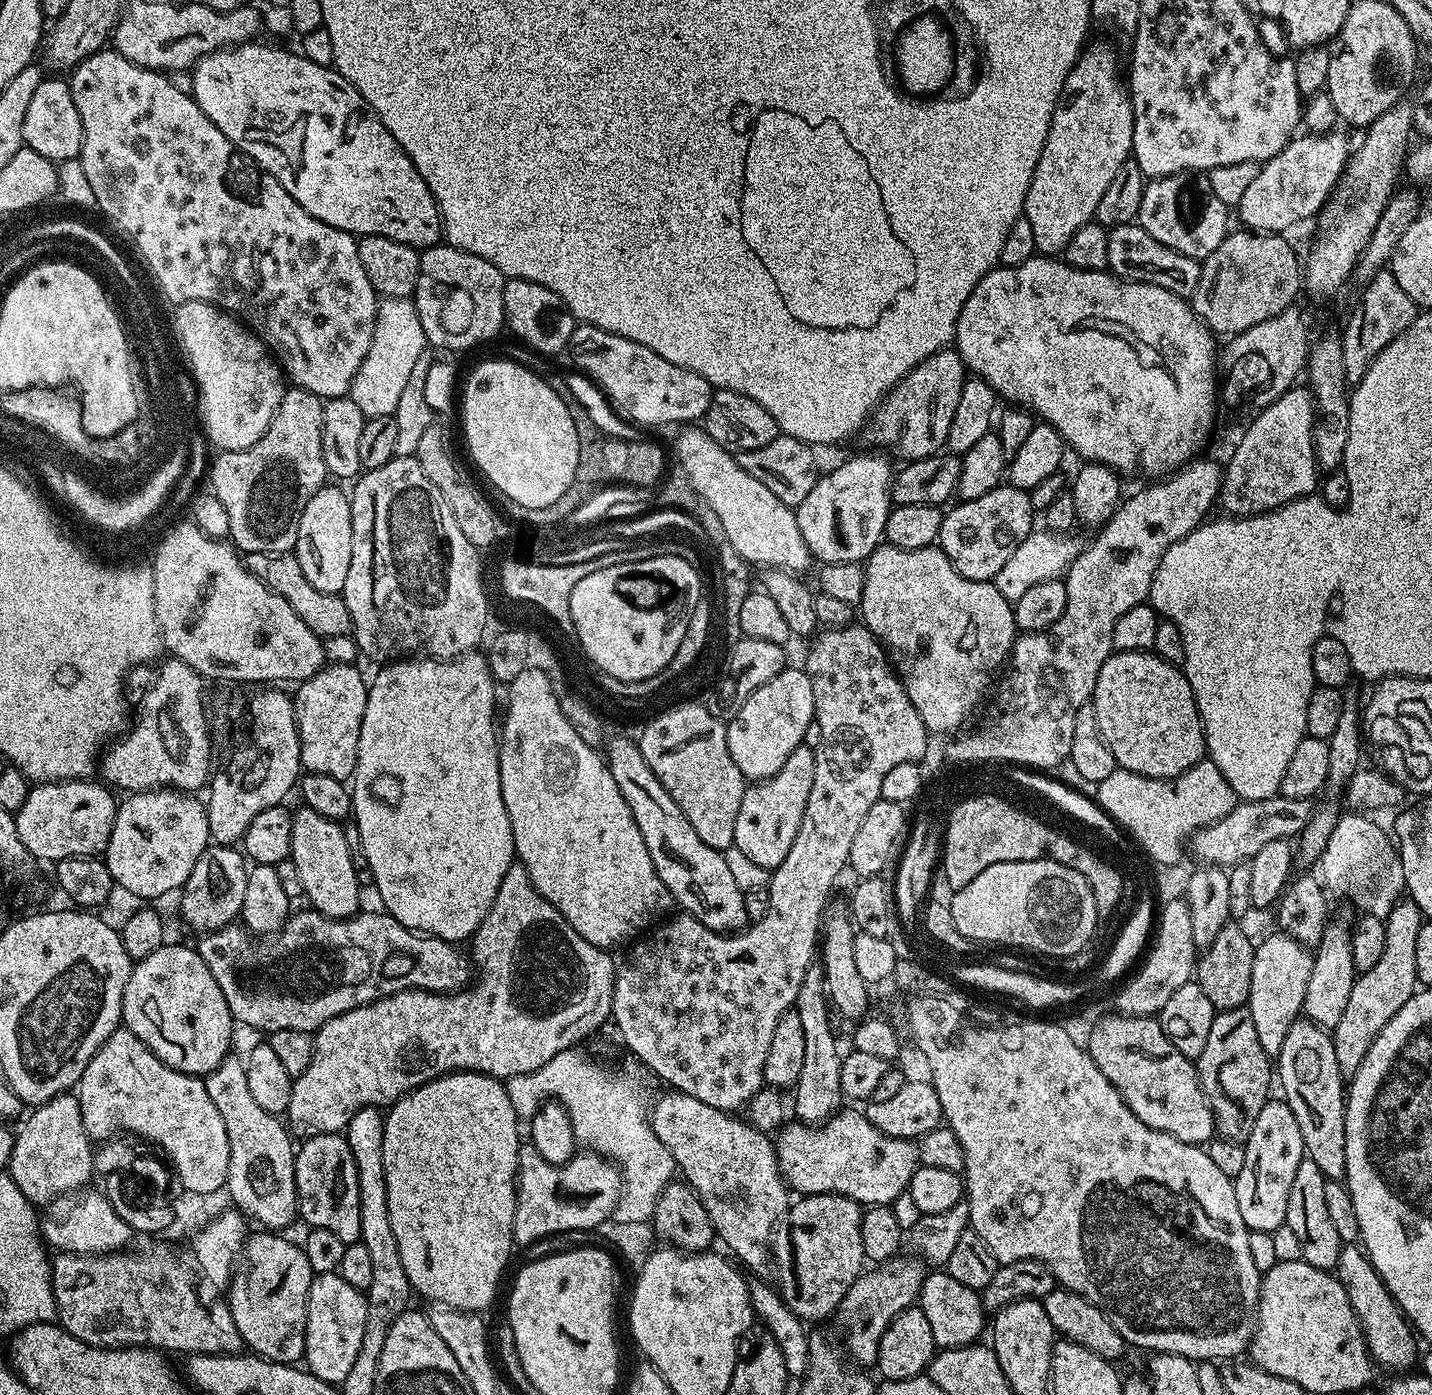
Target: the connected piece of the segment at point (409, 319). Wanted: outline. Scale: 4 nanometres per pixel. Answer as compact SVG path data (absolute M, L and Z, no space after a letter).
M389 303L389 308L381 307L376 314L376 326L372 335L372 345L359 374L352 383L351 398L362 410L366 418L374 416L395 416L398 398L414 370L414 362L426 350L422 322L414 310L403 312L401 305Z

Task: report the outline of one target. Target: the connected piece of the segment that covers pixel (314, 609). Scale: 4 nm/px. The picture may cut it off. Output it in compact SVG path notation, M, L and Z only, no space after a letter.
M246 552L242 556L243 565L250 574L254 574L264 582L267 588L272 589L276 595L281 596L290 604L294 614L310 626L310 630L321 638L334 634L349 635L352 630L350 610L346 610L346 602L343 595L322 594L322 590L314 590L310 582L302 574L302 566L298 566L295 555L269 554L266 552Z

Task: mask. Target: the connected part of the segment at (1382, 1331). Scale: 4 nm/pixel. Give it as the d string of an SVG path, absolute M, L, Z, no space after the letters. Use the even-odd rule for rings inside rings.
M1348 1242L1343 1245L1338 1254L1334 1275L1346 1290L1350 1298L1350 1304L1354 1306L1356 1317L1360 1320L1364 1329L1364 1336L1368 1342L1368 1349L1377 1361L1385 1360L1400 1370L1408 1370L1412 1363L1416 1364L1416 1342L1412 1338L1413 1329L1406 1321L1400 1308L1396 1306L1395 1300L1383 1280L1377 1275L1368 1253L1359 1243ZM1380 1359L1380 1360L1379 1360Z

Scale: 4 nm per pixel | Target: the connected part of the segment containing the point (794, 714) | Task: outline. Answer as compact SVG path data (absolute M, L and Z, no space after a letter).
M785 667L766 686L758 686L754 694L743 697L736 717L727 721L730 756L749 781L773 776L792 751L804 743L806 728L816 714L812 678L803 667Z

